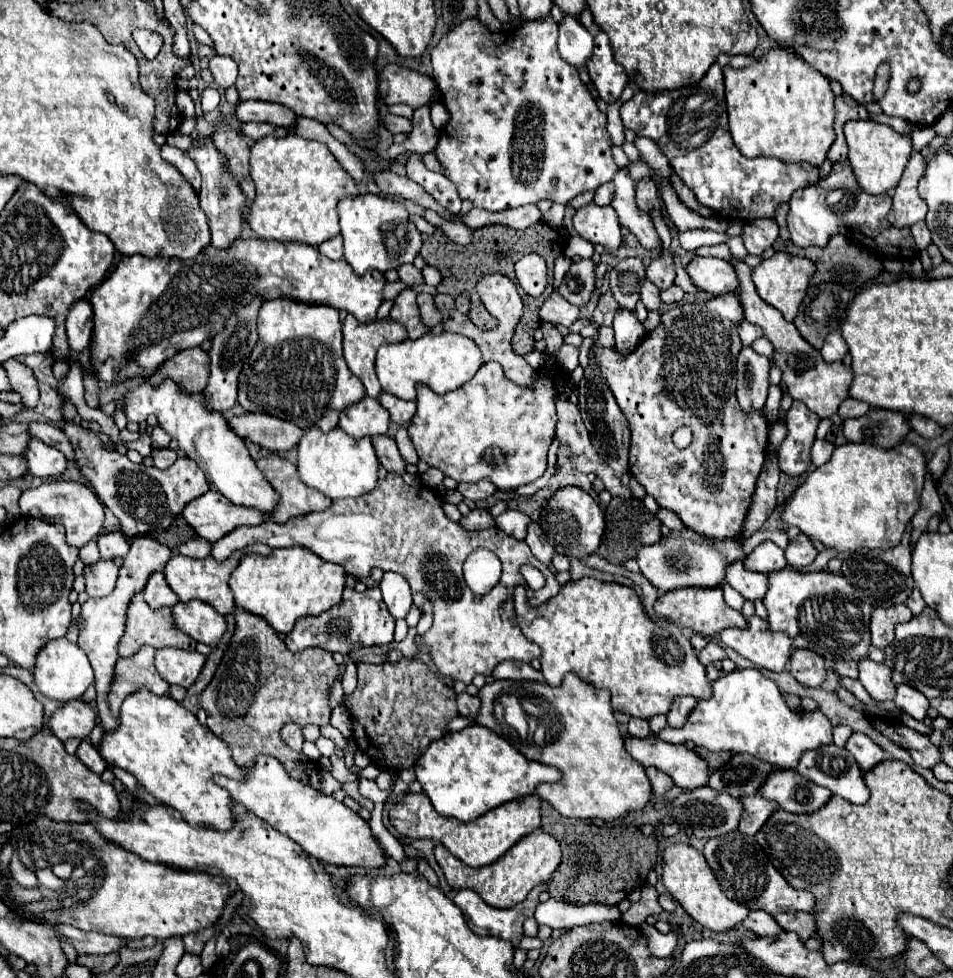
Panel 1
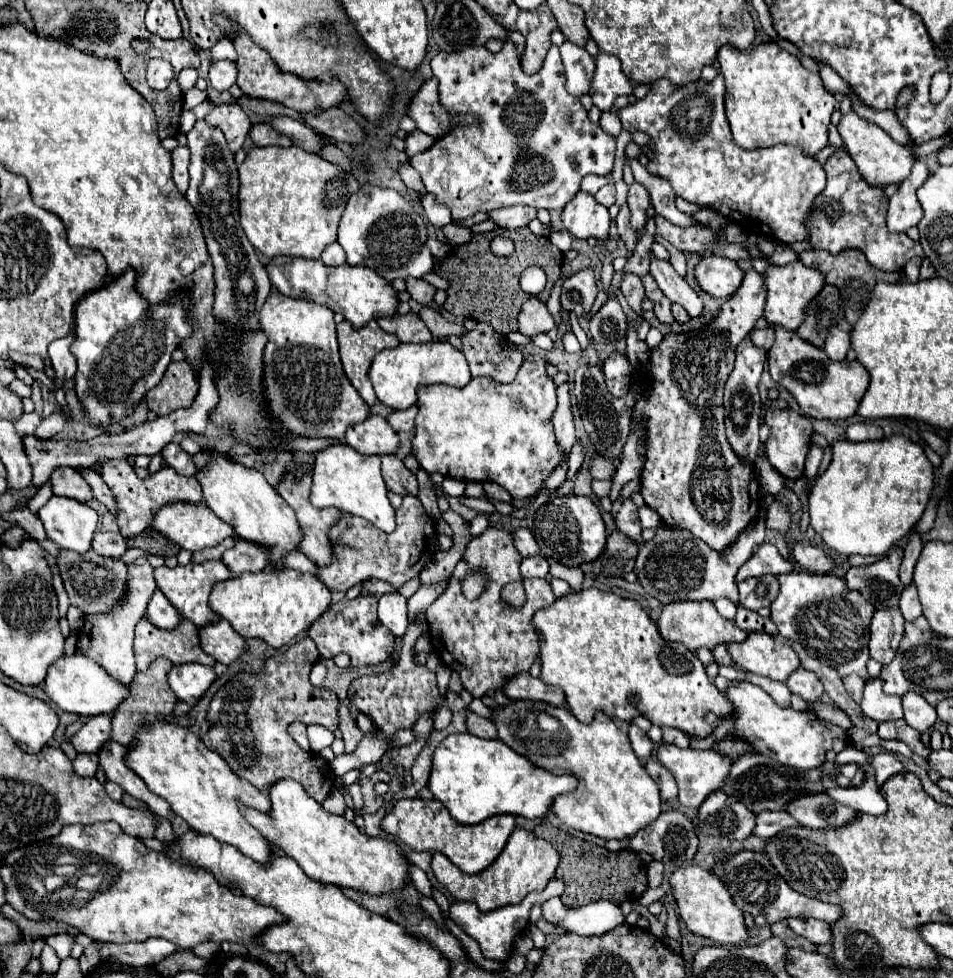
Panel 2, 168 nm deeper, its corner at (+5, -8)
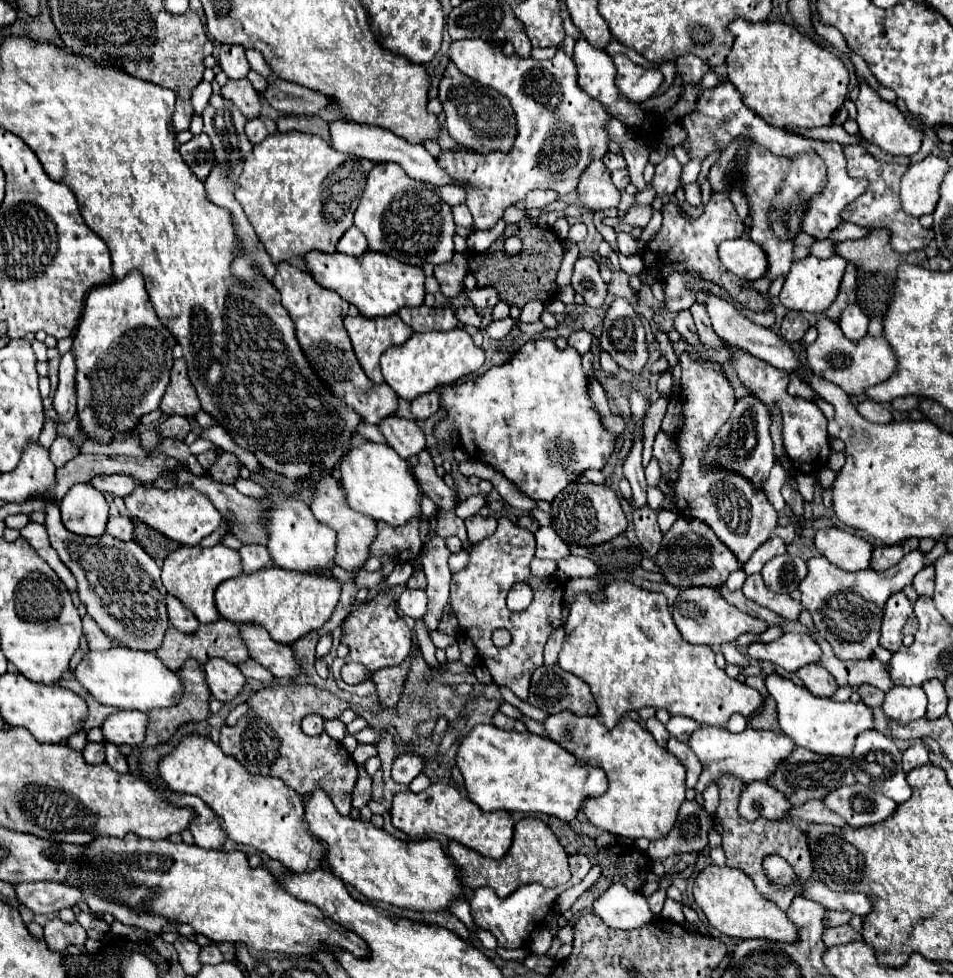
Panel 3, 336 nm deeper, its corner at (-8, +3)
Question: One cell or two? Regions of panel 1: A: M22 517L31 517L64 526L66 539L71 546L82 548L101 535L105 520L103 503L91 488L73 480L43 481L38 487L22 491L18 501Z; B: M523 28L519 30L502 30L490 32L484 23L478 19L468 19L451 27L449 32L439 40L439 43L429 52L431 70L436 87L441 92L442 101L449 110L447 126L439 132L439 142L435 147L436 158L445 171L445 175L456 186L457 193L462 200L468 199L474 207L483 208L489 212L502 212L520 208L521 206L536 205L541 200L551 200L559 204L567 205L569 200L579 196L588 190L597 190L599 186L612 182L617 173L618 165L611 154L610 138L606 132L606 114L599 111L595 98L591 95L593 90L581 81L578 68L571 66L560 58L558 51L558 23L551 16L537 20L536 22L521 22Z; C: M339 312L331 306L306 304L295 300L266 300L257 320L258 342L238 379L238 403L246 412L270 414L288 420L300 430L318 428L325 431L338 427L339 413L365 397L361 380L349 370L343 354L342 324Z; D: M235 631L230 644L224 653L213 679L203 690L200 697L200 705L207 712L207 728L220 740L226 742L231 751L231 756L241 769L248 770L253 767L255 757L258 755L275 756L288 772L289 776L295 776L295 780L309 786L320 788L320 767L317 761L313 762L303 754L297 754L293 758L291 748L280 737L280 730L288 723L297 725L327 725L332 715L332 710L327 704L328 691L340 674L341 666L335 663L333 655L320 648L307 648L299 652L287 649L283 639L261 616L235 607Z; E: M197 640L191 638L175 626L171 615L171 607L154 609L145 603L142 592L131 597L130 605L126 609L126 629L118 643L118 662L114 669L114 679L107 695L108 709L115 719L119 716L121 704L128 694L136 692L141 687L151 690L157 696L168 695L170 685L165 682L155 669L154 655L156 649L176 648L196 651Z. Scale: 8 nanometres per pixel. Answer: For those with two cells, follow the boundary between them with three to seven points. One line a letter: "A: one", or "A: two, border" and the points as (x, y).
A: one
B: one
C: one
D: one
E: two, border (155, 649), (150, 645), (142, 644), (129, 656), (120, 657)

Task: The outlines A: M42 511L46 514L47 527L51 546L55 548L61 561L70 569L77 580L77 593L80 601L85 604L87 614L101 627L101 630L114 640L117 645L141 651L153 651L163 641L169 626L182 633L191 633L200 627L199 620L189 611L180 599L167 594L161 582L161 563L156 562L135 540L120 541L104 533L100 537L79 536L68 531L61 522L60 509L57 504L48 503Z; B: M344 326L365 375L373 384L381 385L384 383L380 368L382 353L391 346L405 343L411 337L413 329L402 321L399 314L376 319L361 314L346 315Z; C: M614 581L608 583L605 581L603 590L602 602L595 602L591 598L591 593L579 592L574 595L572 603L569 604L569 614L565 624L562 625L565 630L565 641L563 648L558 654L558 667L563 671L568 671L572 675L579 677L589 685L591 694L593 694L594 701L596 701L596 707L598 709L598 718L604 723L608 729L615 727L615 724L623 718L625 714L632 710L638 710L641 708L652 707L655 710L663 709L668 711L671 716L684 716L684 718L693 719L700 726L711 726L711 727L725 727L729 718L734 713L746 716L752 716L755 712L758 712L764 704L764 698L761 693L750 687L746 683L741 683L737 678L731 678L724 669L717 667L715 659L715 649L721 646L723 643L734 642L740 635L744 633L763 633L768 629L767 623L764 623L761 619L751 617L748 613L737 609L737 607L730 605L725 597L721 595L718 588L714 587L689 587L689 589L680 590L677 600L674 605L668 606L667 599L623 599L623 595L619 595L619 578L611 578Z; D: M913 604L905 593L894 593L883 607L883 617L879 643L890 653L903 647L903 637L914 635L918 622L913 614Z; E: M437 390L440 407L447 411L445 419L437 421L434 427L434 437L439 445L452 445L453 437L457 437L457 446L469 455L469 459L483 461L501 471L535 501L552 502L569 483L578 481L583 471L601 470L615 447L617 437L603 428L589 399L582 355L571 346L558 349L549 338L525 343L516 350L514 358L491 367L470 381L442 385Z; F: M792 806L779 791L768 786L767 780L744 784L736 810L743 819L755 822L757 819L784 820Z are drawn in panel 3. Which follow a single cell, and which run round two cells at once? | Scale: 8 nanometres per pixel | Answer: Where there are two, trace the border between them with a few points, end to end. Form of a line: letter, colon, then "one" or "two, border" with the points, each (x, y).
A: two, border (166, 593), (164, 602), (170, 625)
B: one
C: two, border (671, 607), (672, 620), (678, 632), (686, 640), (691, 643), (708, 644), (714, 649)
D: one
E: one
F: one

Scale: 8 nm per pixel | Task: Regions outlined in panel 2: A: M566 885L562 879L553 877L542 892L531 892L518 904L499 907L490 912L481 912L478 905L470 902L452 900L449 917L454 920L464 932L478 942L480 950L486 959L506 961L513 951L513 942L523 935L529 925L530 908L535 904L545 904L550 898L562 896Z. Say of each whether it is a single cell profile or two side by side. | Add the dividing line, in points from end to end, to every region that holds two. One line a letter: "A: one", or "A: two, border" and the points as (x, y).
A: one

